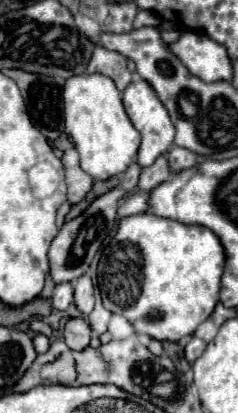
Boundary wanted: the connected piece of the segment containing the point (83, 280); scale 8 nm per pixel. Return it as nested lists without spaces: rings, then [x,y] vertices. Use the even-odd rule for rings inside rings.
[[[82,275],[80,279],[74,281],[74,299],[76,307],[80,313],[88,315],[94,309],[94,289],[92,289],[92,279],[90,275]]]

